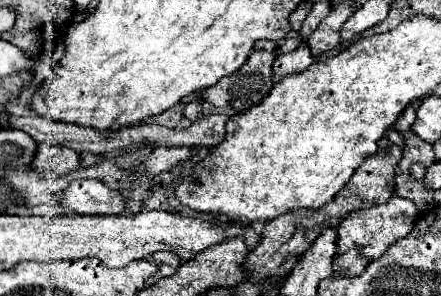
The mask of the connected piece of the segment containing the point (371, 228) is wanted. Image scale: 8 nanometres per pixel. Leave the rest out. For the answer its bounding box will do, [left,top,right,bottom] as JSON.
[337,196,417,260]

